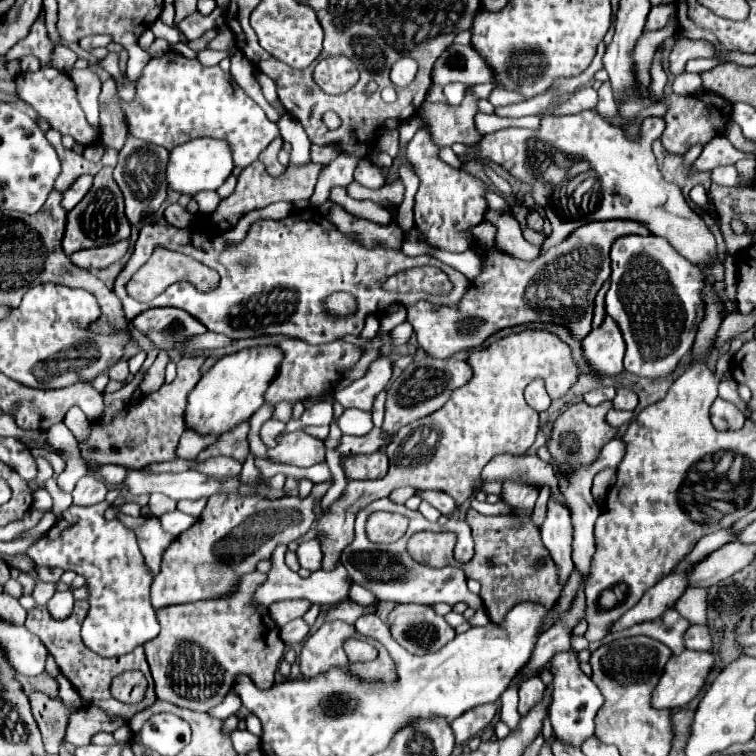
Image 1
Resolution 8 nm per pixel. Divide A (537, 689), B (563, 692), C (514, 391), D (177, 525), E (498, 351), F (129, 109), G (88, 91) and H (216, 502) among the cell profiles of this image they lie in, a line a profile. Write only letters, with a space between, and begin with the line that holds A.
A
B
C E
D
F
G
H

